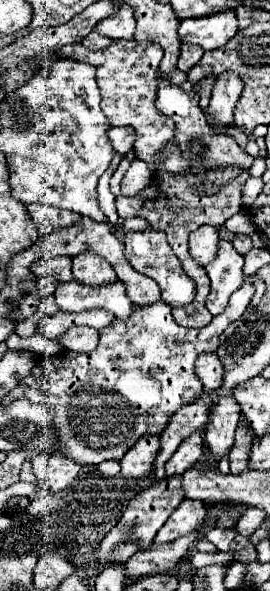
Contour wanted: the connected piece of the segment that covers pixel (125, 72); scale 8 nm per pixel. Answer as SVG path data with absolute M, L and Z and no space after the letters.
M112 40L112 44L104 50L88 50L84 44L72 44L62 48L62 58L74 58L74 60L84 60L96 66L96 80L100 86L102 94L102 110L110 122L110 126L132 126L136 130L136 142L134 142L134 152L140 160L144 160L150 168L150 172L158 170L168 170L168 172L204 172L206 170L206 192L214 194L226 180L238 176L240 168L238 166L220 166L220 168L202 168L194 164L194 158L198 156L200 148L194 144L190 152L180 154L180 156L168 156L160 158L158 150L174 140L174 122L164 116L162 112L156 110L154 100L156 100L156 70L162 60L164 52L158 44L150 42L136 42L136 40Z

